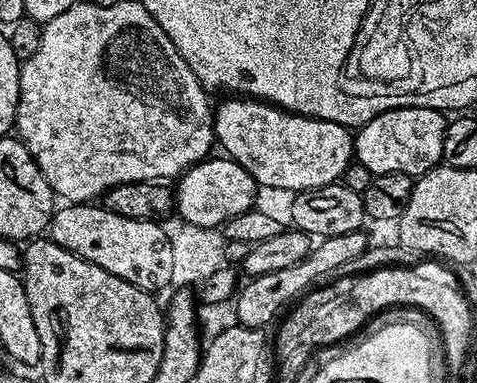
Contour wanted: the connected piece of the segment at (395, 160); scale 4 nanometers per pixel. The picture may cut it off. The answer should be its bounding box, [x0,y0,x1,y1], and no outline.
[354,107,448,176]

